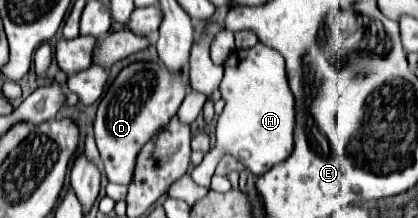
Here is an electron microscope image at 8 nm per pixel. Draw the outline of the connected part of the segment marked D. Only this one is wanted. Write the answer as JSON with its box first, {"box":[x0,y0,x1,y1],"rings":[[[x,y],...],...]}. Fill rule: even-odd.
{"box":[95,62,185,186],"rings":[[[137,62],[119,72],[109,90],[103,94],[95,118],[95,140],[109,182],[125,186],[131,184],[141,148],[169,124],[183,98],[185,88],[181,76],[167,72],[161,64]]]}

